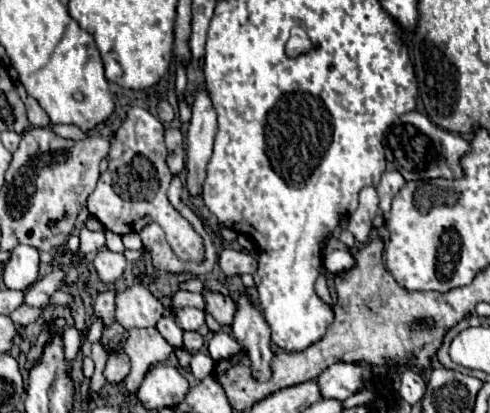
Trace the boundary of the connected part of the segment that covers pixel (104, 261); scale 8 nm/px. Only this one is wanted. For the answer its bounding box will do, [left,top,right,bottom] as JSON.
[94,248,126,284]

